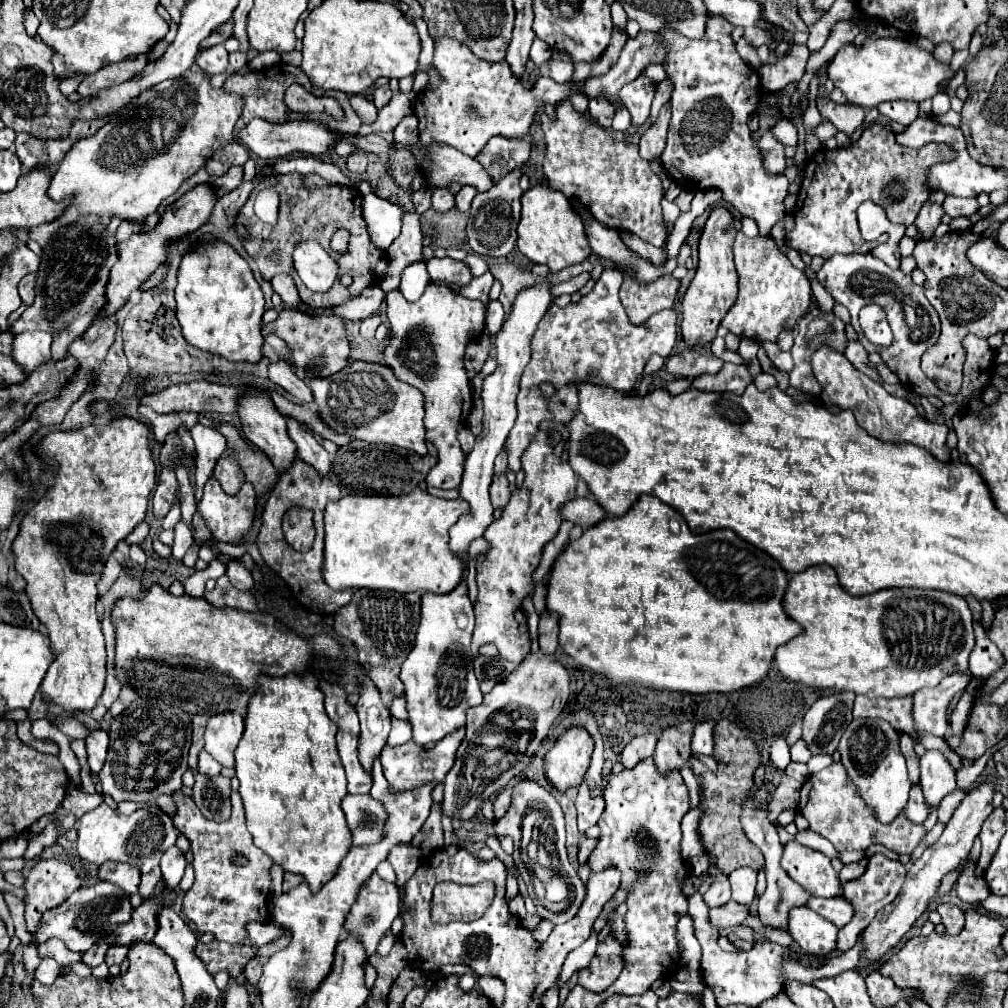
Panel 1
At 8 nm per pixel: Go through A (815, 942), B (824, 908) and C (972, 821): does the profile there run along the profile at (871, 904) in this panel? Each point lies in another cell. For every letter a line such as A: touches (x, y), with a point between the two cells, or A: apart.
A: touches (837, 940)
B: touches (853, 909)
C: touches (883, 908)

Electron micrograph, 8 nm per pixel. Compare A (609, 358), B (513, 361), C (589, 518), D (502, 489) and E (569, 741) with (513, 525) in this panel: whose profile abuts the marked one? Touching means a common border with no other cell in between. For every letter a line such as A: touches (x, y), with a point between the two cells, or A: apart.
A: touches (524, 449)
B: touches (486, 527)
C: touches (563, 506)
D: touches (508, 500)
E: apart

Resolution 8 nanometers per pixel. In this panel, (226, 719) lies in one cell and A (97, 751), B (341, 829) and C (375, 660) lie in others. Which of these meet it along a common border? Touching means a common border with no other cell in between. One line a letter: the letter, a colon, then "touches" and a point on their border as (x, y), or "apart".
A: apart
B: touches (238, 743)
C: apart

